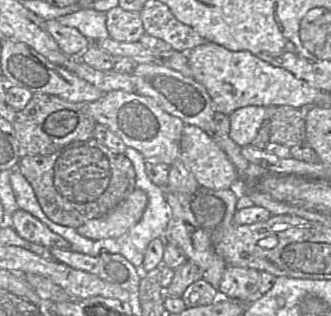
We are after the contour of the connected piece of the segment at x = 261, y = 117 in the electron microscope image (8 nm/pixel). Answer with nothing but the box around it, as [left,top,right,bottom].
[229,106,268,147]

